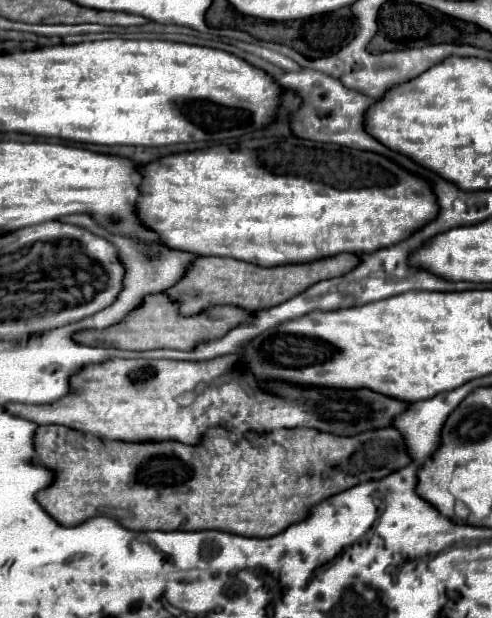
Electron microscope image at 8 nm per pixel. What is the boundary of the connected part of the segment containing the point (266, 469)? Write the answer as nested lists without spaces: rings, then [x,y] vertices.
[[[44,425],[38,427],[34,445],[36,461],[56,471],[54,483],[42,489],[36,499],[64,527],[76,527],[82,521],[104,515],[132,531],[216,529],[242,537],[274,537],[286,527],[304,521],[310,509],[324,499],[358,483],[384,479],[412,461],[402,433],[392,427],[360,433],[360,437],[336,437],[314,429],[284,429],[270,435],[212,429],[202,437],[200,445],[182,445],[174,441],[112,441],[64,425]]]

